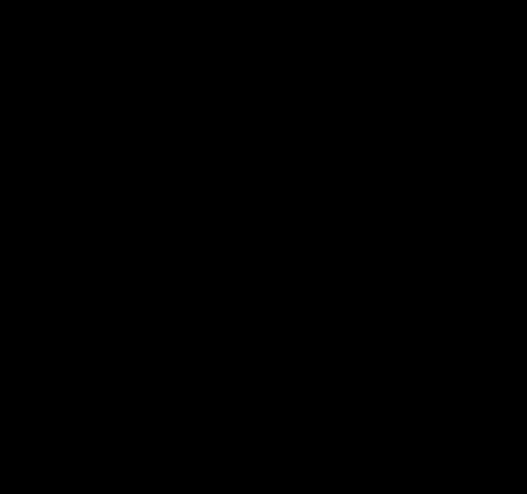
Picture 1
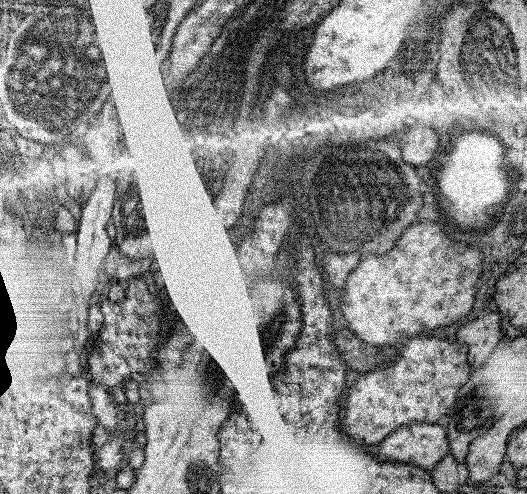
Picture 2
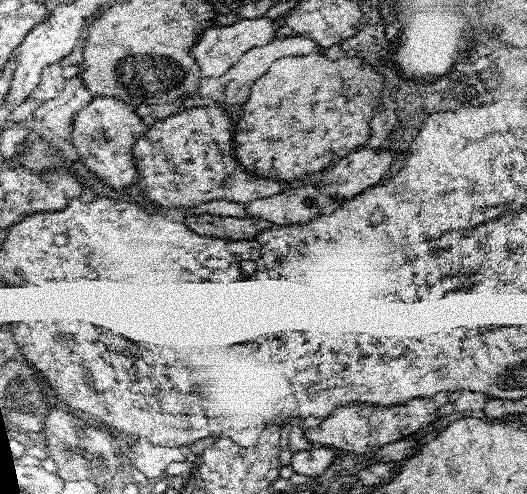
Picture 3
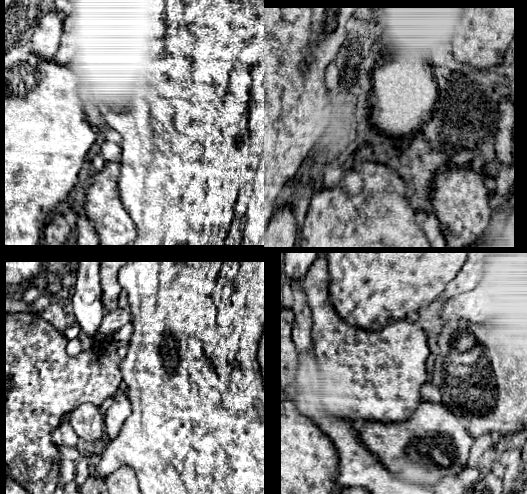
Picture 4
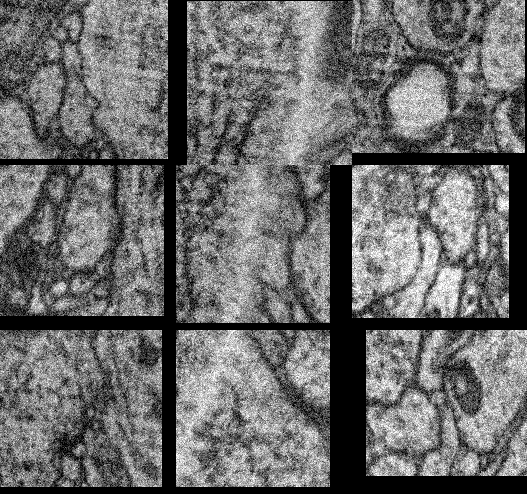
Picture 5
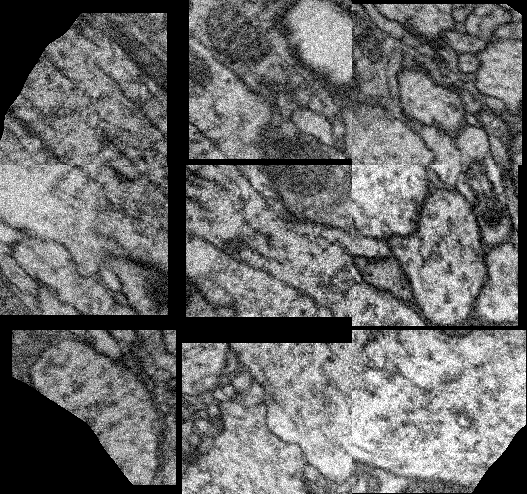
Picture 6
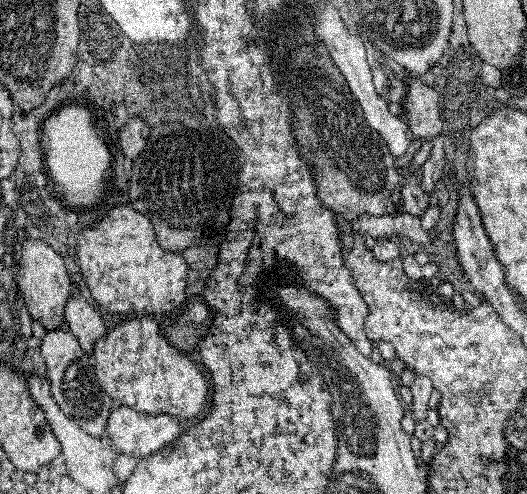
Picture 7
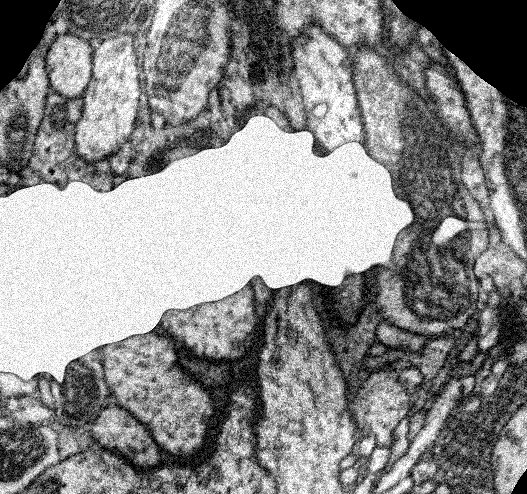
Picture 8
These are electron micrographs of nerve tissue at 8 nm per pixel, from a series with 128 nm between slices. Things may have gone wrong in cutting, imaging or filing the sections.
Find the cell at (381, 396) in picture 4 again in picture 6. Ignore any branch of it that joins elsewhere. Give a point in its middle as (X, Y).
(444, 264)

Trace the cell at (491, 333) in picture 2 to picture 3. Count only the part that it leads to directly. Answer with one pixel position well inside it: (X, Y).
(231, 88)

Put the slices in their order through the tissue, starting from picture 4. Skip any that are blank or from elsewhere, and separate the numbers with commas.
4, 3, 5, 6, 7, 2, 8

